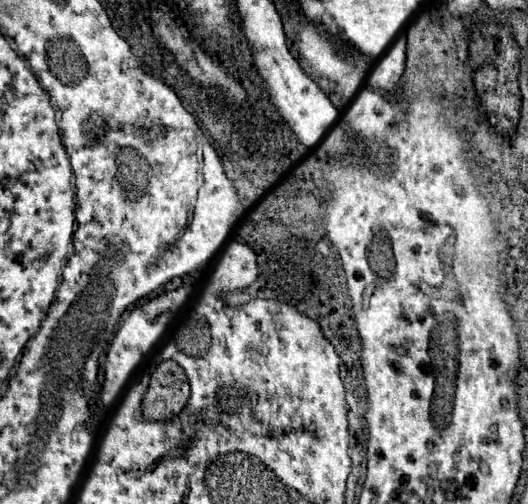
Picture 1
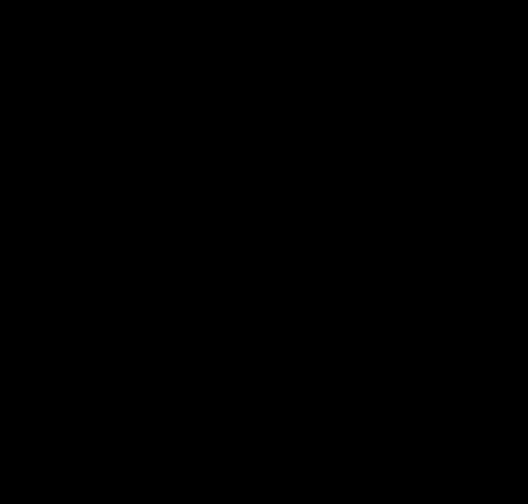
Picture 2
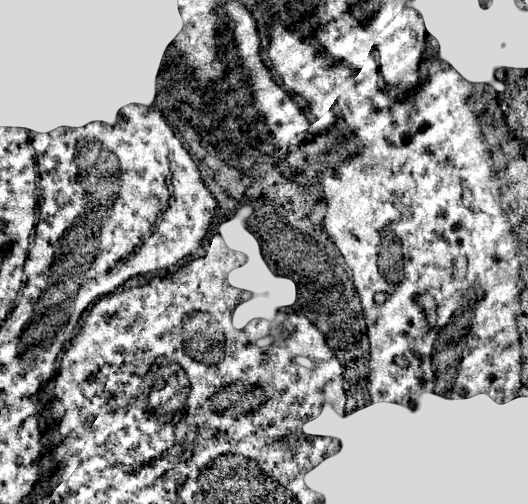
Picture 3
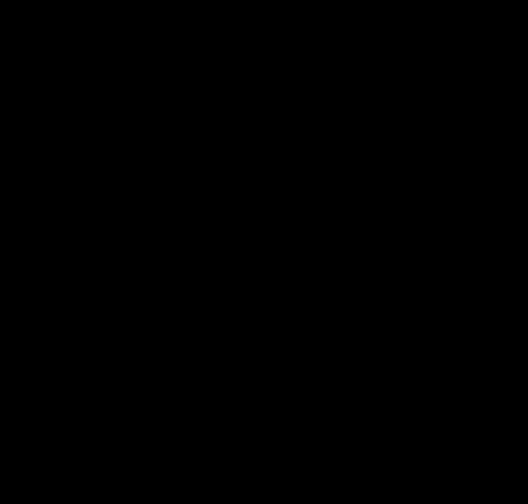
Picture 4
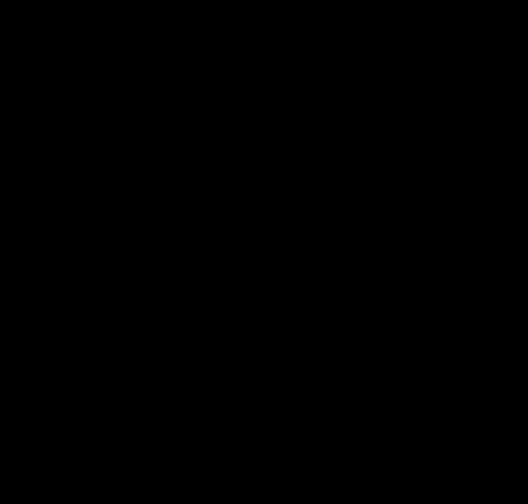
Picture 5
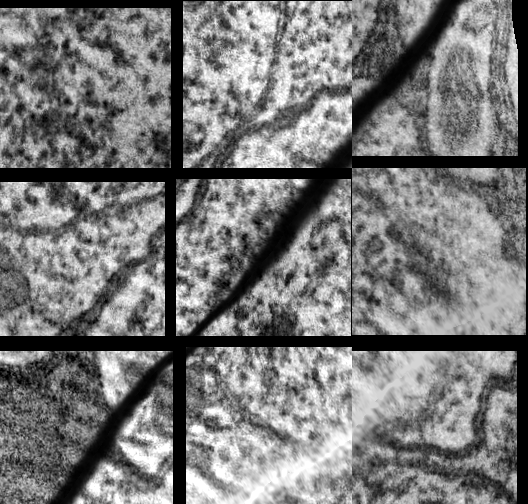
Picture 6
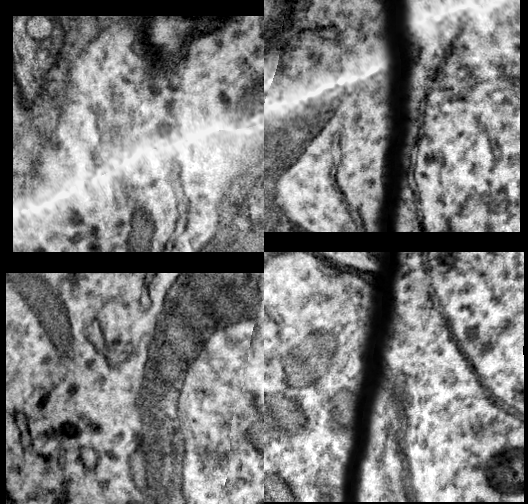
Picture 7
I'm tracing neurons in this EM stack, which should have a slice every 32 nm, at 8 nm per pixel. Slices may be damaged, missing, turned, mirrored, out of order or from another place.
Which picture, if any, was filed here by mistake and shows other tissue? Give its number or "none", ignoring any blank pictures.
6

